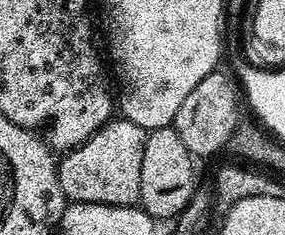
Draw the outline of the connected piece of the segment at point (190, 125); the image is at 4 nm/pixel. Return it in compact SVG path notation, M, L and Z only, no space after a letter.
M216 70L205 76L194 87L192 94L184 98L180 110L172 113L172 127L178 131L184 146L188 146L195 158L214 156L221 148L223 151L229 145L232 134L240 127L238 98L240 102L240 92L235 81L230 76L226 77L222 70Z

